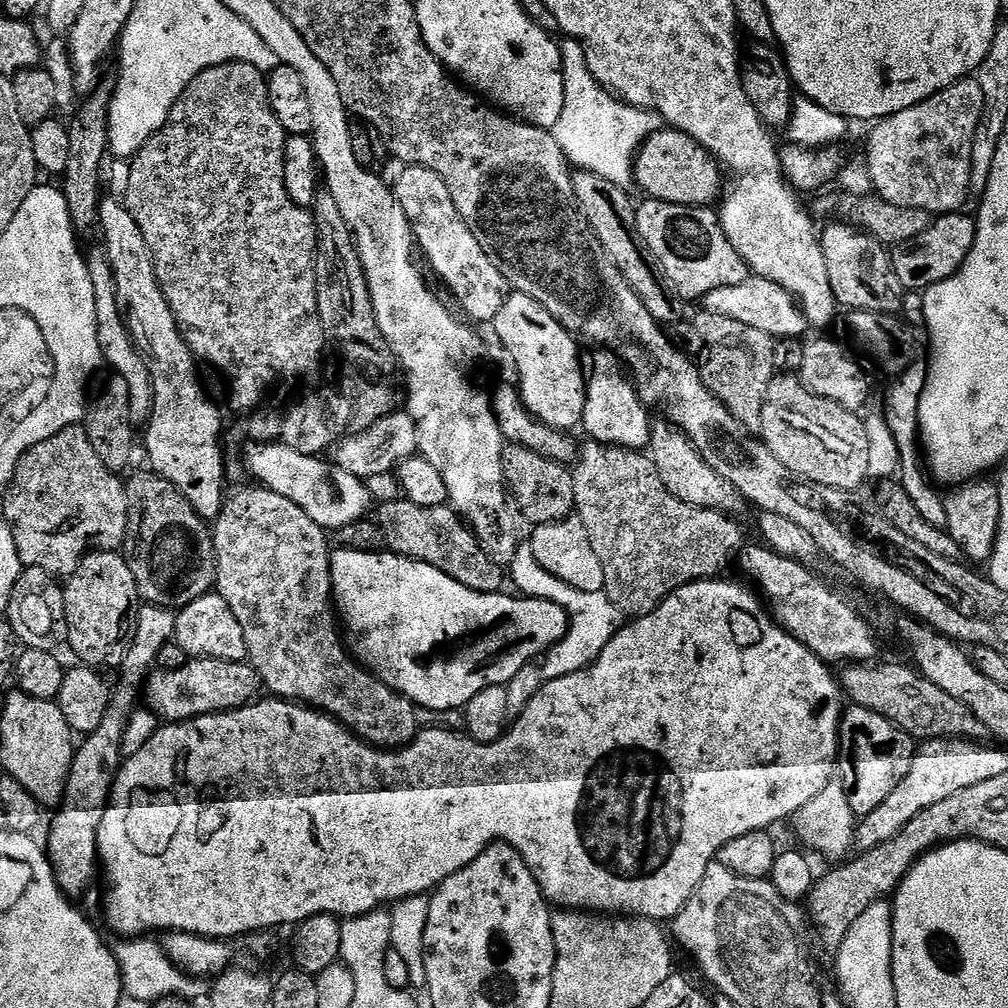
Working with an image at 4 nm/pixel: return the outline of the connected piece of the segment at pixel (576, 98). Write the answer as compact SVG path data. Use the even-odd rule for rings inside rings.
M568 38L560 44L560 63L564 69L564 105L554 135L558 146L564 151L564 157L573 169L598 174L598 178L606 178L606 182L631 185L634 161L641 143L657 131L656 113L631 108L605 91L590 74L579 40Z

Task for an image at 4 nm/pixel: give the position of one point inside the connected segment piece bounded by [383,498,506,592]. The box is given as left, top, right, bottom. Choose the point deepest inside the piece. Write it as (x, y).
(435, 535)

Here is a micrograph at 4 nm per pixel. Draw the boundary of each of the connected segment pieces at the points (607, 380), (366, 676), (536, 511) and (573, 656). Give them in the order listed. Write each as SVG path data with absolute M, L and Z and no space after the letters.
M596 368L587 377L587 396L585 398L583 430L589 432L595 443L613 448L627 448L629 450L644 450L649 447L652 439L652 424L648 420L649 409L642 403L641 397L628 384L623 384L608 368Z
M263 486L255 487L240 488L233 496L231 493L221 506L220 516L214 521L218 568L215 591L234 610L238 622L242 622L248 654L260 673L261 681L267 691L269 688L272 691L269 693L277 697L311 702L321 709L339 714L357 729L365 728L367 739L377 745L407 745L418 731L417 705L379 675L369 671L359 659L352 660L340 637L341 625L332 591L333 549L328 548L329 533L290 498Z
M512 446L504 453L504 478L507 491L510 496L516 499L513 500L515 507L519 508L532 525L557 524L560 520L569 519L573 515L576 507L576 491L572 481L573 473L558 461L548 460L536 452L531 452L528 448Z
M526 543L517 550L510 559L510 580L516 583L515 591L524 598L552 600L560 604L570 617L568 632L564 637L547 649L545 660L542 660L545 681L562 678L590 666L602 654L605 646L612 641L618 631L618 611L608 600L603 591L579 592L566 582L562 582L554 574L550 574L542 566L538 566L538 558L534 558L531 543Z

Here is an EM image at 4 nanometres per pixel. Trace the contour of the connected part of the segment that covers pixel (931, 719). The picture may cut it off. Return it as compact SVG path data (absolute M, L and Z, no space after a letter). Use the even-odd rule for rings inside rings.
M856 662L842 672L843 691L852 698L857 708L869 708L894 722L913 740L923 742L932 739L983 741L989 735L986 726L974 718L974 714L958 698L950 698L946 690L934 686L915 667L904 664L880 664L865 666Z

